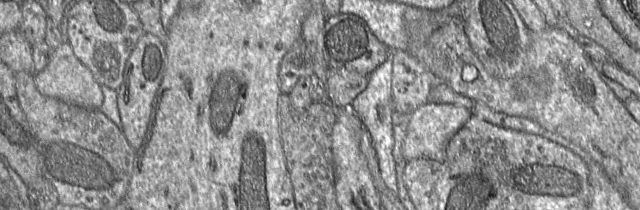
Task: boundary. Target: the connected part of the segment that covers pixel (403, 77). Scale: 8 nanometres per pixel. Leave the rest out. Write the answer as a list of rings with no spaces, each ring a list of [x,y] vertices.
[[[392,49],[392,99],[394,111],[404,115],[412,115],[416,109],[428,102],[431,89],[442,80],[436,79],[435,75],[416,57],[407,50]]]

